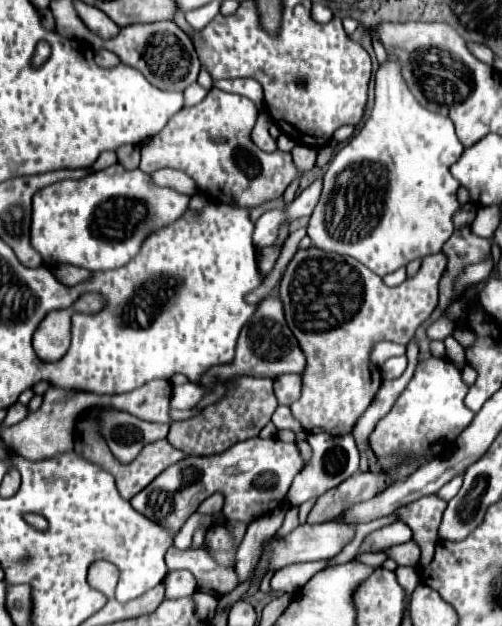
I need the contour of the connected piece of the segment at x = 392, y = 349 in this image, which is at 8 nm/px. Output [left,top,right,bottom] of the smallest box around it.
[371,342,405,366]

